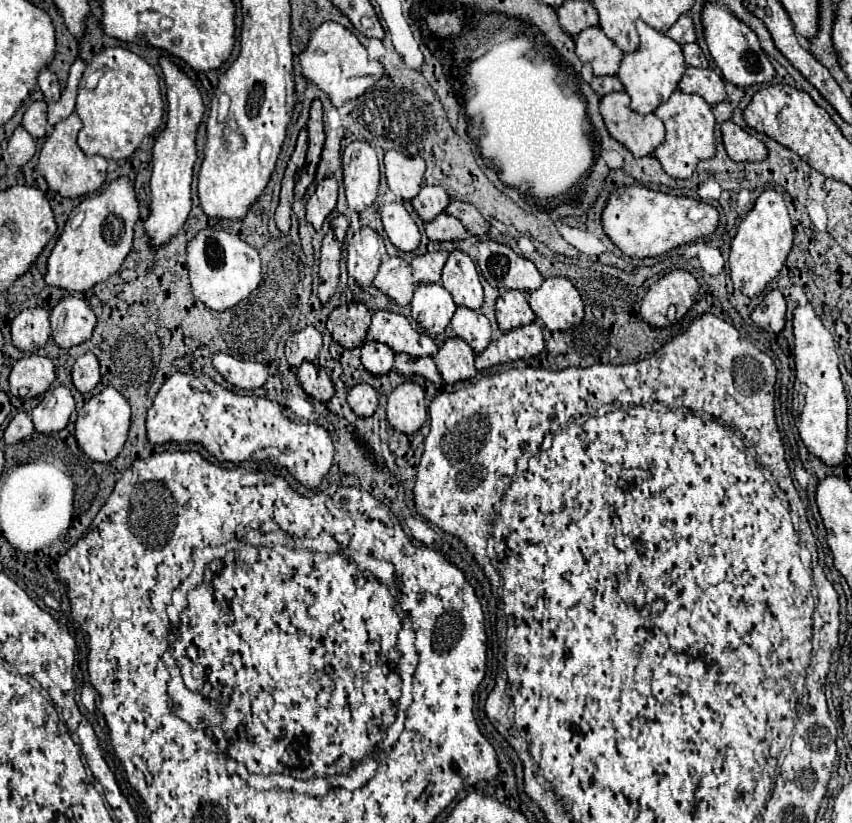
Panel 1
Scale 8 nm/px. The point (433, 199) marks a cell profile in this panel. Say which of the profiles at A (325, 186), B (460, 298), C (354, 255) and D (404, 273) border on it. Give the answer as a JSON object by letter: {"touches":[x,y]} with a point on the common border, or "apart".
{"A":"apart","B":"apart","C":"apart","D":"apart"}

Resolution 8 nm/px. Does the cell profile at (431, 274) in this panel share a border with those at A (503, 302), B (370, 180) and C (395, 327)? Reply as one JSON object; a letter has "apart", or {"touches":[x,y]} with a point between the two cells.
{"A":"apart","B":"apart","C":"apart"}

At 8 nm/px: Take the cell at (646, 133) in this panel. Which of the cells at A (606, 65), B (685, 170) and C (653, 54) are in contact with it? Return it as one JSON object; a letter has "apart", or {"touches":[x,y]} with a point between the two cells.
{"A":"apart","B":{"touches":[664,130]},"C":{"touches":[632,109]}}

